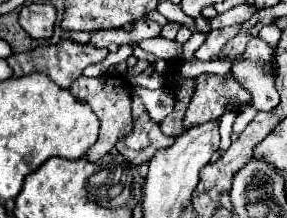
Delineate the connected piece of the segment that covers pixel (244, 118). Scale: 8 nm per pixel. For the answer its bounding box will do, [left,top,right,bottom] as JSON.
[233,106,257,134]

